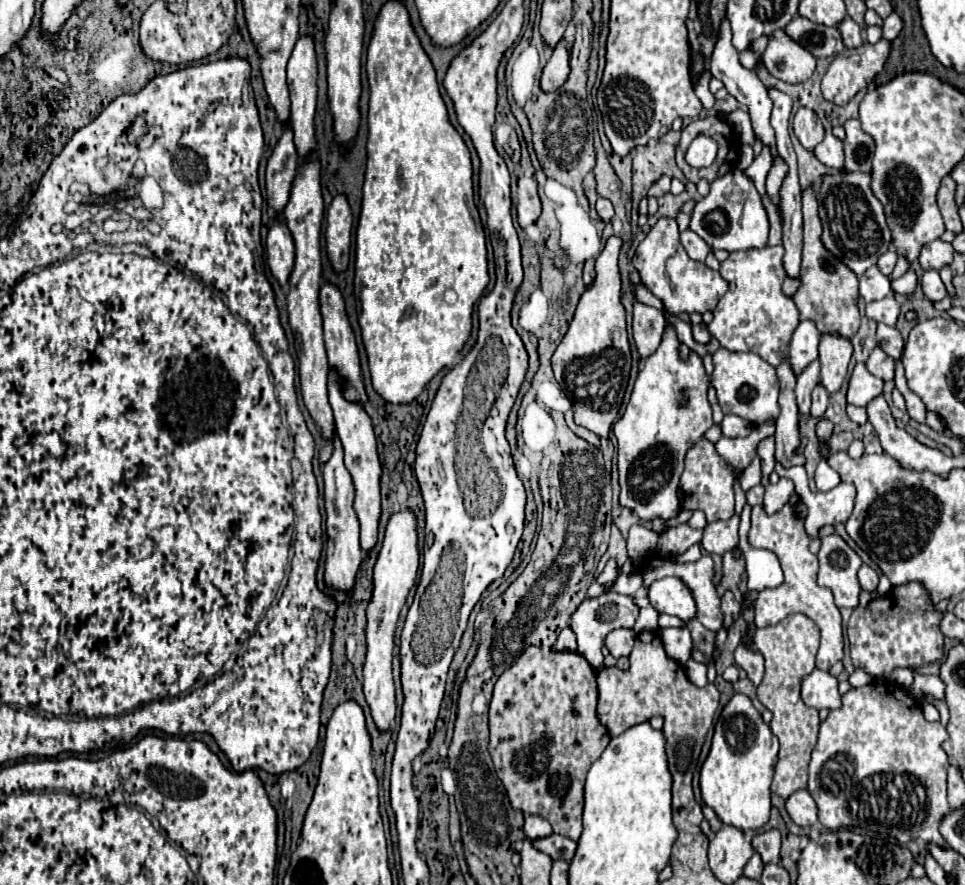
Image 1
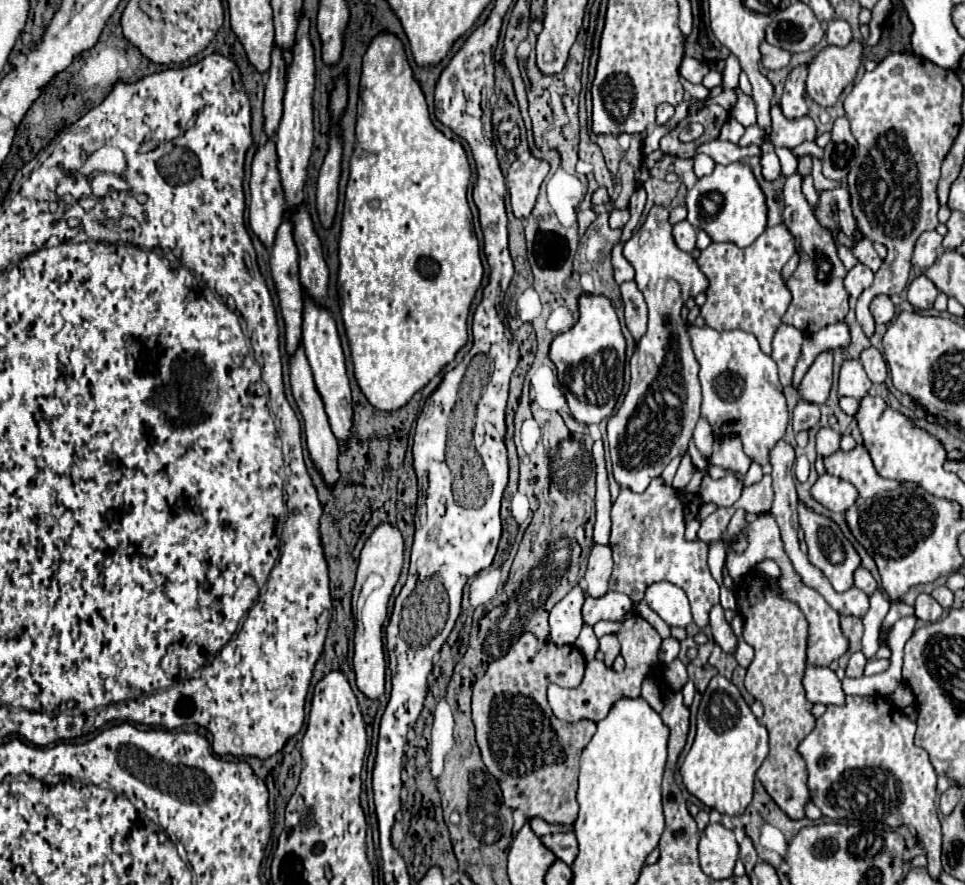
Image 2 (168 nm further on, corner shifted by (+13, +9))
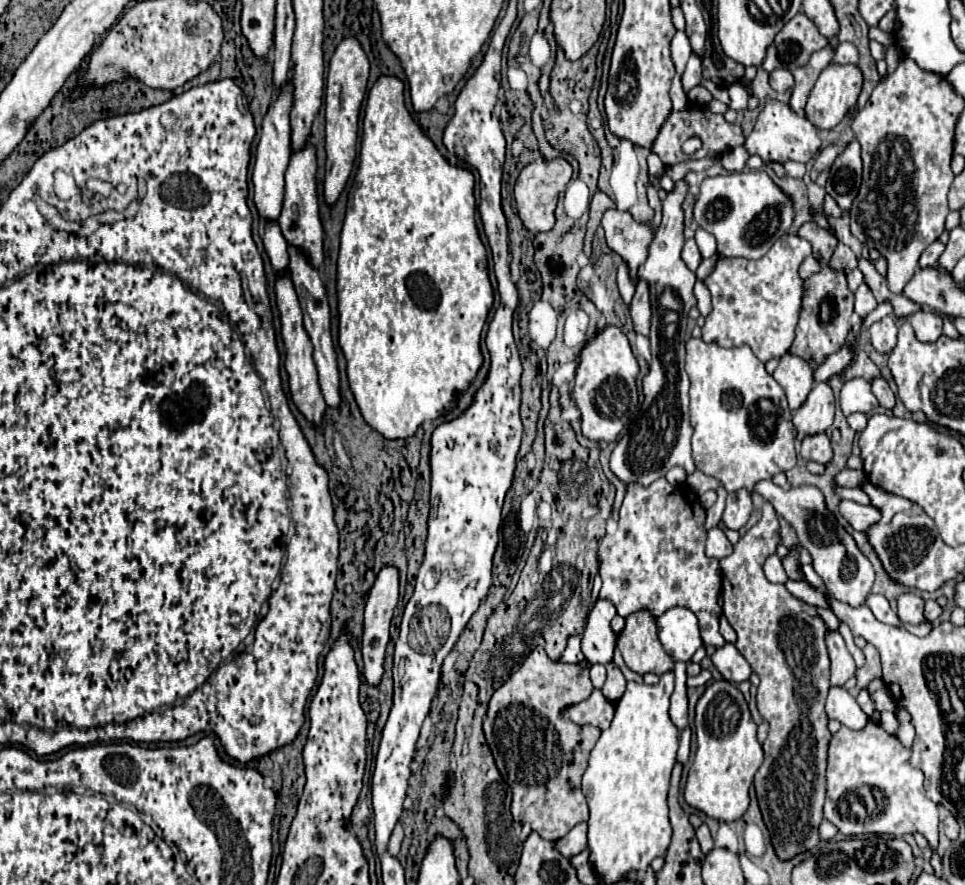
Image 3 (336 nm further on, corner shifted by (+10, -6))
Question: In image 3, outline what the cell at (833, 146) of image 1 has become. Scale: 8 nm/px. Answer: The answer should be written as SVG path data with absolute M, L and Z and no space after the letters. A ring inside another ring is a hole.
M768 101L758 115L754 131L746 139L746 149L750 155L760 155L762 161L800 161L808 163L820 149L818 129L804 117L792 111L788 103L782 101Z

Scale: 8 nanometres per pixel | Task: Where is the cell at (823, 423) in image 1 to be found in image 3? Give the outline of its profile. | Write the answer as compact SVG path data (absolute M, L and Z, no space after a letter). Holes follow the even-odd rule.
M844 469L836 479L838 479L838 485L852 487L852 489L858 489L866 483L866 475L862 471L854 471L854 469Z

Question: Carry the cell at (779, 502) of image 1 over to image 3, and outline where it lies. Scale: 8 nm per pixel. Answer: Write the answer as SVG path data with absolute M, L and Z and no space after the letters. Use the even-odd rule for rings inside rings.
M718 527L710 529L708 531L708 541L706 541L706 555L722 559L722 557L726 557L730 553L732 553L732 545L726 539L726 533L722 529L718 529Z

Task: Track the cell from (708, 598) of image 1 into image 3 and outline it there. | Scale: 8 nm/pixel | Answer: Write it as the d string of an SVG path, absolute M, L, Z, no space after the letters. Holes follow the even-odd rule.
M664 477L656 479L650 487L642 487L640 483L630 483L624 503L620 507L618 529L600 541L598 563L600 563L602 589L598 597L610 601L620 617L628 617L640 609L648 609L654 617L660 617L670 607L686 607L700 621L702 641L712 647L722 647L726 641L718 629L722 613L718 607L720 567L718 559L710 559L704 555L704 543L706 543L704 519L706 519L706 509L702 507L698 495L688 485L670 485Z

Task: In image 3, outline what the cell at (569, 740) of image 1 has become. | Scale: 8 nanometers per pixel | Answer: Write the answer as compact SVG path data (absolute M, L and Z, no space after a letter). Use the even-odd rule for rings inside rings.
M536 647L524 665L492 695L488 713L484 719L484 735L494 753L496 765L504 781L512 787L512 815L518 823L528 823L542 839L558 841L574 825L588 821L588 805L580 789L582 775L588 765L588 755L600 737L600 729L594 725L576 725L562 717L566 707L590 697L592 681L586 665L568 665L552 661L542 647Z

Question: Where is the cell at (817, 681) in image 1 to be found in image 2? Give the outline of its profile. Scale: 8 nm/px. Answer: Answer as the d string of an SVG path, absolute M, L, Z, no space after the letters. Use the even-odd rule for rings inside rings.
M807 666L803 676L803 688L809 702L821 704L845 704L845 692L839 678L829 668Z

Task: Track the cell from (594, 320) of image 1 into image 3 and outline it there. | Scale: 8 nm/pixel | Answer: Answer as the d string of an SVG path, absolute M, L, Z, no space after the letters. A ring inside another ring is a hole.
M606 327L582 349L572 399L582 413L582 433L588 439L608 443L618 439L620 431L630 421L630 415L638 409L638 371L640 367L632 355L632 347L618 327Z

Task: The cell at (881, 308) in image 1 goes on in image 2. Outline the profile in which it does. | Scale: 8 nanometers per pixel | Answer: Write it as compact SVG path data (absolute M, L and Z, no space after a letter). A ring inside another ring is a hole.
M883 294L875 296L871 300L869 308L871 308L871 314L873 314L873 318L875 318L877 324L889 324L893 320L893 316L895 316L895 306L893 306L891 298L883 296Z

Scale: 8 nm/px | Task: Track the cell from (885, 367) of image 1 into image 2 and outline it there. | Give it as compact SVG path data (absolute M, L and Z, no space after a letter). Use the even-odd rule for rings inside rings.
M869 346L869 348L865 348L861 352L859 360L861 360L861 364L863 364L863 368L865 368L865 372L867 372L867 376L869 376L871 382L881 384L885 380L885 376L887 376L887 364L885 364L885 358L881 356L879 350L875 350L873 346Z

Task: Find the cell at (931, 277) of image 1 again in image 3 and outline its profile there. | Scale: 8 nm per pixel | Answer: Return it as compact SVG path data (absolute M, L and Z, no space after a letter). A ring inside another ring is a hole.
M922 309L922 311L914 313L910 317L910 323L914 327L916 337L922 343L934 343L942 335L942 319L930 309Z

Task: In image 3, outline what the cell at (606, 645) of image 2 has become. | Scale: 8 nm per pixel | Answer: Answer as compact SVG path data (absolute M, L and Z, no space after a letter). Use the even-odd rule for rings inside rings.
M608 663L606 669L608 669L608 679L606 679L604 687L602 687L602 695L610 703L616 703L622 697L624 689L626 689L626 679L624 679L624 675L620 673L620 669L614 663Z

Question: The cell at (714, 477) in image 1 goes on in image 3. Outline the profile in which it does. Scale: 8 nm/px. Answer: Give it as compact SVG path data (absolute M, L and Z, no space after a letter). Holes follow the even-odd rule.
M740 489L740 491L728 495L728 499L726 499L726 511L724 511L722 523L724 523L728 529L738 531L740 527L746 525L750 513L752 513L752 499L750 499L750 493L748 493L746 489Z

